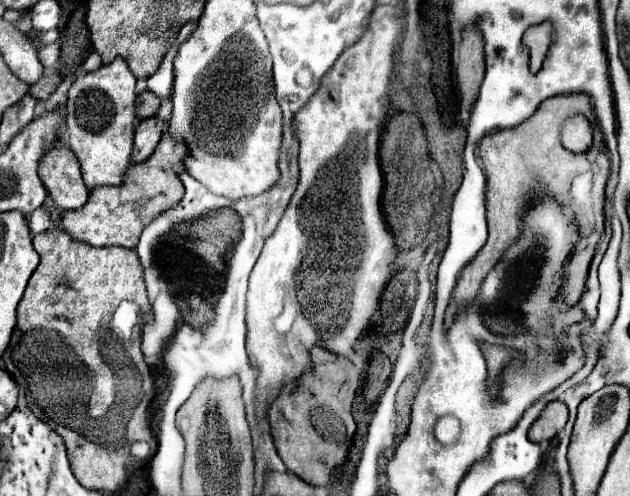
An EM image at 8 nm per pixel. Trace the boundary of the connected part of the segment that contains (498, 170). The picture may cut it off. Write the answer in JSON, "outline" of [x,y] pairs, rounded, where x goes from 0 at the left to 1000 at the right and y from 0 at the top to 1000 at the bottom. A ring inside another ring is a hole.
{"outline":[[[900,190],[900,194],[878,194],[859,206],[859,214],[849,222],[843,238],[833,246],[773,270],[760,290],[760,319],[767,327],[767,343],[773,355],[773,456],[776,456],[776,480],[770,496],[757,508],[757,516],[732,544],[729,565],[719,585],[719,605],[710,621],[706,653],[713,657],[722,629],[732,617],[741,617],[754,605],[760,589],[763,565],[773,556],[773,548],[786,536],[798,504],[824,476],[824,427],[840,415],[849,399],[875,391],[881,395],[897,419],[906,411],[906,375],[910,363],[919,351],[941,347],[944,355],[967,355],[967,323],[957,310],[957,282],[954,266],[944,242],[944,226],[938,214],[938,202],[932,190]],[[910,234],[929,234],[941,254],[941,290],[932,306],[913,310],[894,298],[890,290],[890,258],[900,238]],[[729,609],[729,613],[725,613]]]}

